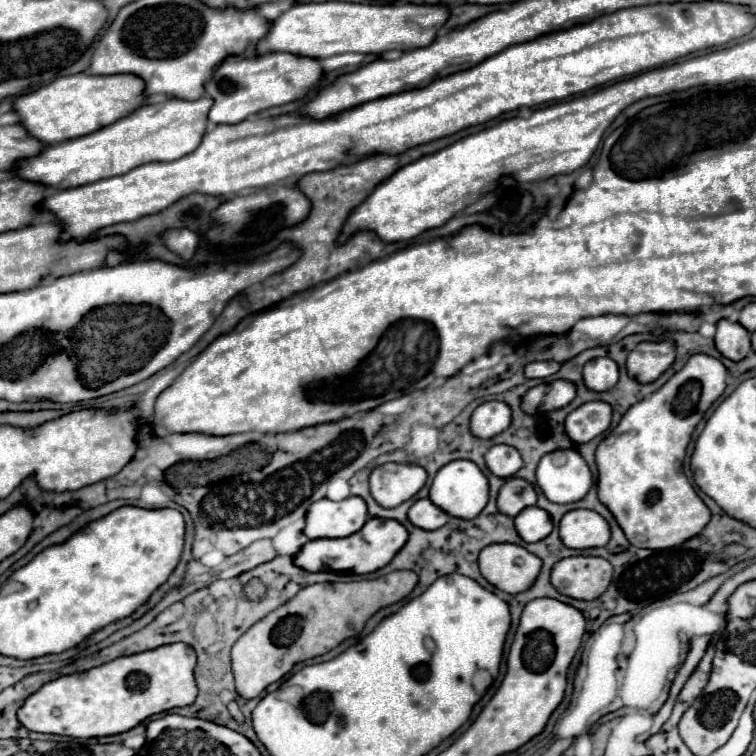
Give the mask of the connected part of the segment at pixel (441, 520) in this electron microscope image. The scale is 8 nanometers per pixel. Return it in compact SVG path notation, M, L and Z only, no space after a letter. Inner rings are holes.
M418 499L408 511L408 519L416 527L432 531L432 529L438 529L438 527L446 525L450 515L446 511L442 511L440 507L436 507L430 499Z

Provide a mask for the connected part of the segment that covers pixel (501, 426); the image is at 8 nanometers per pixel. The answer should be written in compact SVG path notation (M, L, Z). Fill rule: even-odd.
M486 401L472 415L472 433L490 439L502 433L512 419L512 411L504 401Z

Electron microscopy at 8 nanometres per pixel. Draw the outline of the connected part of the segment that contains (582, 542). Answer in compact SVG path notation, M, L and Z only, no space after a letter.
M574 509L560 521L560 539L570 549L604 547L610 541L610 527L596 511Z

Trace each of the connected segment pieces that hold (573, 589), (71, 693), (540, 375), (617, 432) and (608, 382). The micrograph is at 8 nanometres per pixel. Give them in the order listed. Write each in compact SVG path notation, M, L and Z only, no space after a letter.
M582 555L566 557L564 561L556 561L556 565L552 567L552 573L550 573L552 585L562 595L582 599L582 601L592 601L592 599L600 597L606 591L606 587L610 585L610 579L612 579L612 565L602 557L582 557Z
M186 643L162 645L130 657L118 657L84 673L64 675L44 683L18 709L18 721L30 731L68 737L88 739L120 735L134 729L150 715L192 705L198 693L194 667L196 653Z
M532 361L526 365L524 375L528 379L544 379L544 377L554 375L558 369L560 369L560 363L556 361Z
M692 355L688 363L678 373L674 373L656 393L632 405L620 419L620 423L610 431L610 435L598 445L598 497L612 511L618 525L634 547L670 549L682 545L686 539L700 533L710 521L710 509L686 479L682 461L694 427L704 417L708 407L724 393L724 389L726 367L722 365L722 361L710 355Z
M598 357L584 365L584 383L592 391L608 391L618 383L618 365L610 357Z

